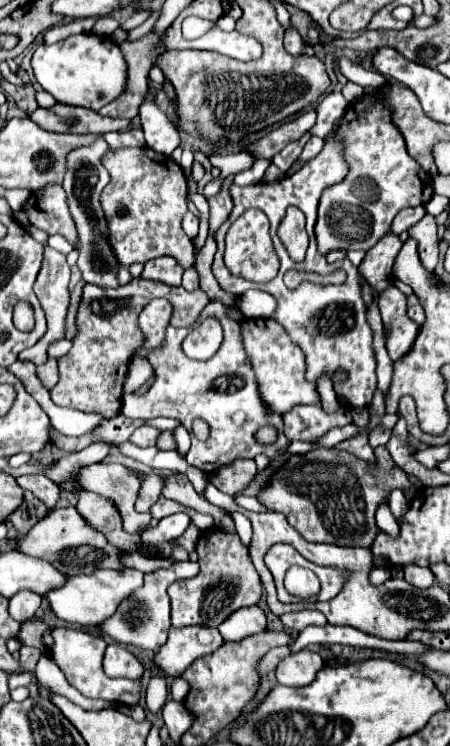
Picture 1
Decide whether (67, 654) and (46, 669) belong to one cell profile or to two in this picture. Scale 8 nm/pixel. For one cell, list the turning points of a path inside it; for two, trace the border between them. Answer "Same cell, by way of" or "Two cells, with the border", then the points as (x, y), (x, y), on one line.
Two cells, with the border (46, 651), (54, 660), (54, 663), (61, 669), (66, 681), (82, 693), (84, 697), (111, 701), (114, 706)

